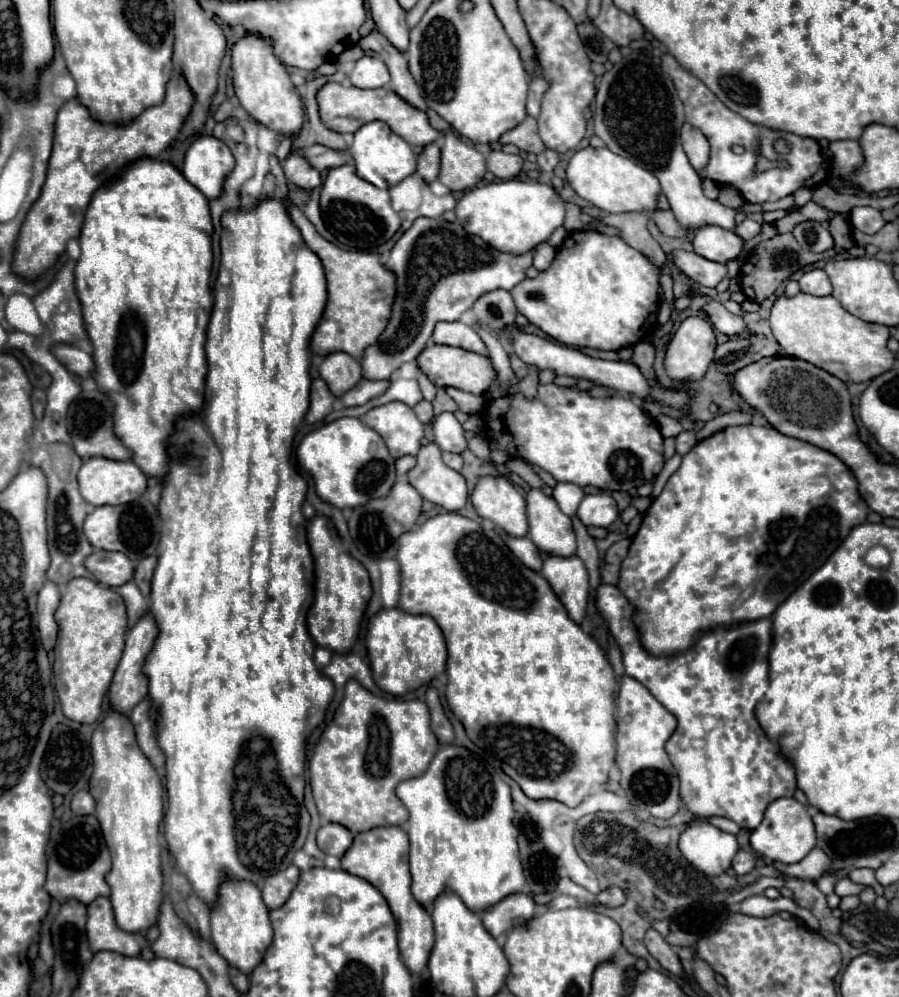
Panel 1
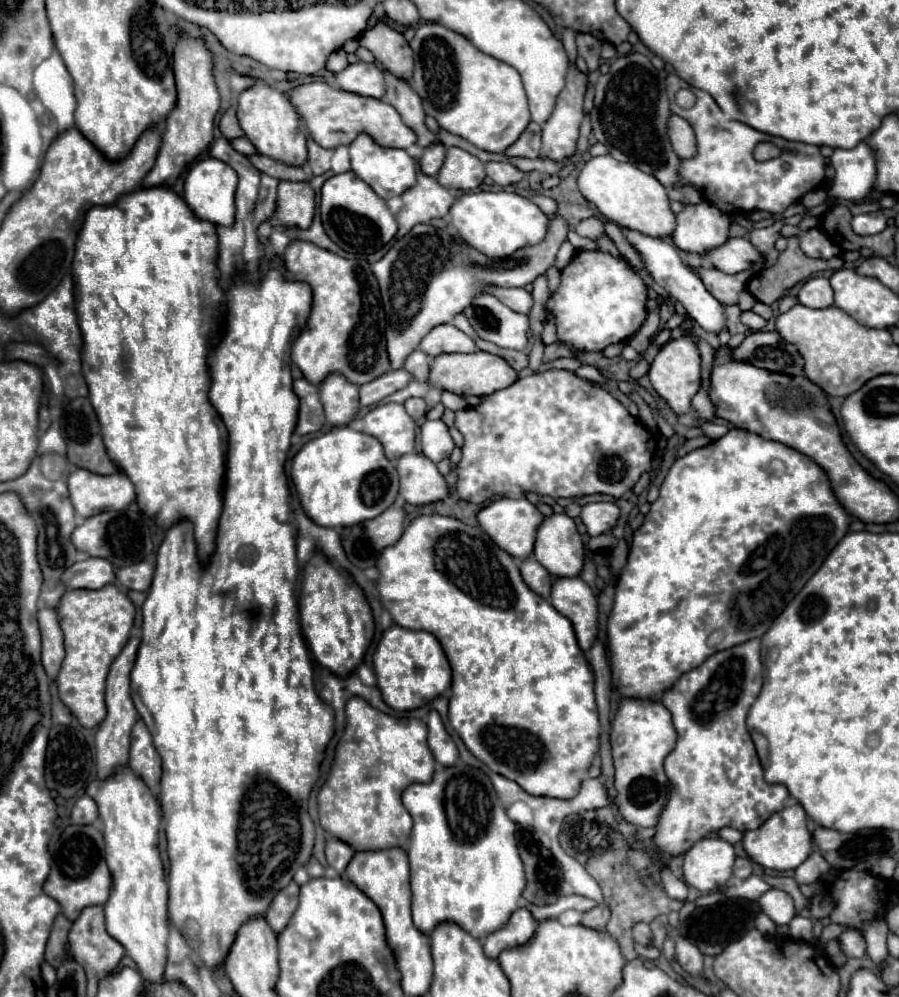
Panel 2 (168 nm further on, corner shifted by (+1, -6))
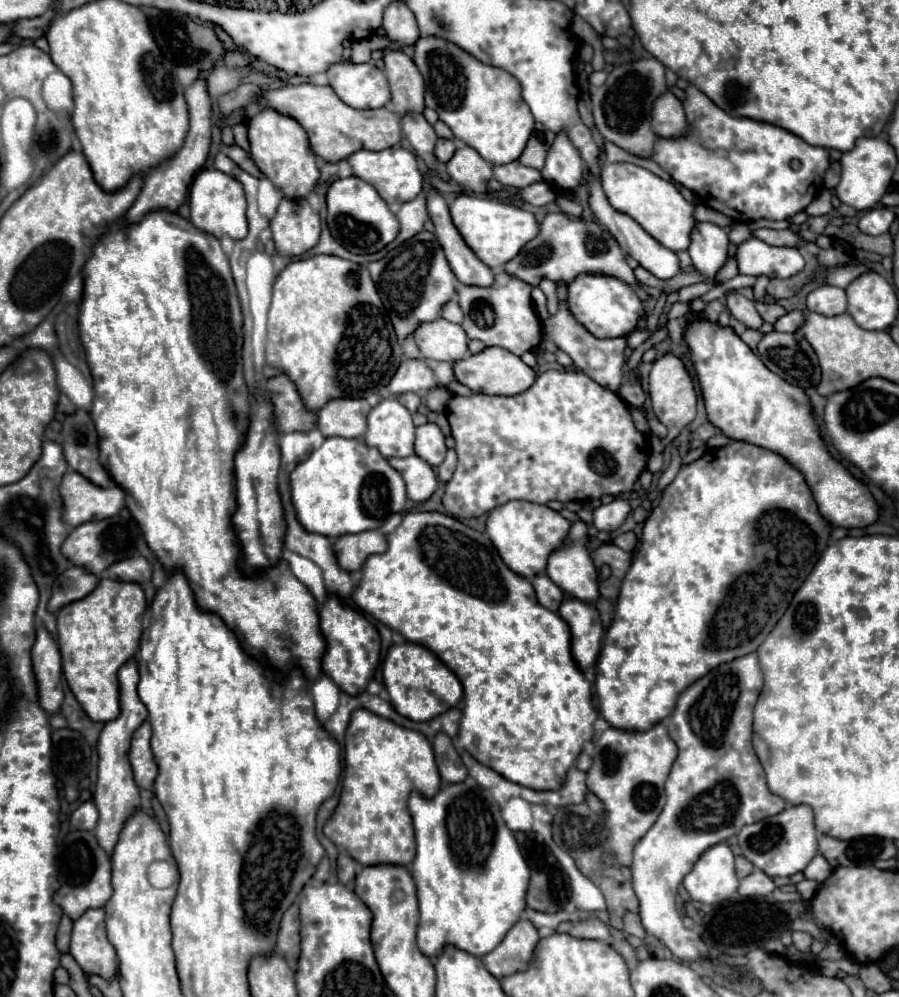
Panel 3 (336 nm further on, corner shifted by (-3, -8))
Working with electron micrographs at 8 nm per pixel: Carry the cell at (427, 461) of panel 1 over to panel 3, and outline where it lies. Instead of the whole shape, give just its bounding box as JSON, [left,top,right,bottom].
[389,456,437,502]

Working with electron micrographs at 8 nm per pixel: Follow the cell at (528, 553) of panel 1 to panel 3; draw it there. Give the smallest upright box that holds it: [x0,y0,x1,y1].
[533,574,565,612]

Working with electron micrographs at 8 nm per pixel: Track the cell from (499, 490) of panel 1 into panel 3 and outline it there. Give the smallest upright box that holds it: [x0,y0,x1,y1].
[487,500,571,578]

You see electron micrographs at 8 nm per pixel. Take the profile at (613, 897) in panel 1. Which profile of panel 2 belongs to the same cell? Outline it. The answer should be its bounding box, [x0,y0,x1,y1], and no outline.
[581,904,611,930]

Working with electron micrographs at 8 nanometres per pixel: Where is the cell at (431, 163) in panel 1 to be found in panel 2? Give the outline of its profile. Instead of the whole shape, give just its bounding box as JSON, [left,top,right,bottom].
[419,144,445,176]

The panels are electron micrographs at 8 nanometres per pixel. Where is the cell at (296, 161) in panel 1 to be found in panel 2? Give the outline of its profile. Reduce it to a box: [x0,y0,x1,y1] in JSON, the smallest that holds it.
[275,182,315,228]

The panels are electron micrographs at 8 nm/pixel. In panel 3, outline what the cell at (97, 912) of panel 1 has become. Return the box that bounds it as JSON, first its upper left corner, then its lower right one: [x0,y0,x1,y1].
[69,910,117,978]

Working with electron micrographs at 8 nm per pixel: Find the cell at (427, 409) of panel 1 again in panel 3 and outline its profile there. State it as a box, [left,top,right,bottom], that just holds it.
[399,392,421,412]

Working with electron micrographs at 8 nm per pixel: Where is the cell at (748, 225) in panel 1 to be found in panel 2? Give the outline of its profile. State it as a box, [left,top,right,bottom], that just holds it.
[749,222,783,258]

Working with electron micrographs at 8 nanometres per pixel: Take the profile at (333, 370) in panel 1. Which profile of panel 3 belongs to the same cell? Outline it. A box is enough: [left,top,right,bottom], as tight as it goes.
[317,398,371,438]

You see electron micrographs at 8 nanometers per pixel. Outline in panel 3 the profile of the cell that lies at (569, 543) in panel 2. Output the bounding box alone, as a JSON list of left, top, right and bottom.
[547,522,599,604]

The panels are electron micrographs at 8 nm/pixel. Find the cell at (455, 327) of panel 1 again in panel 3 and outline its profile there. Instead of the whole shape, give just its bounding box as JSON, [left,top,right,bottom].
[413,318,469,360]

